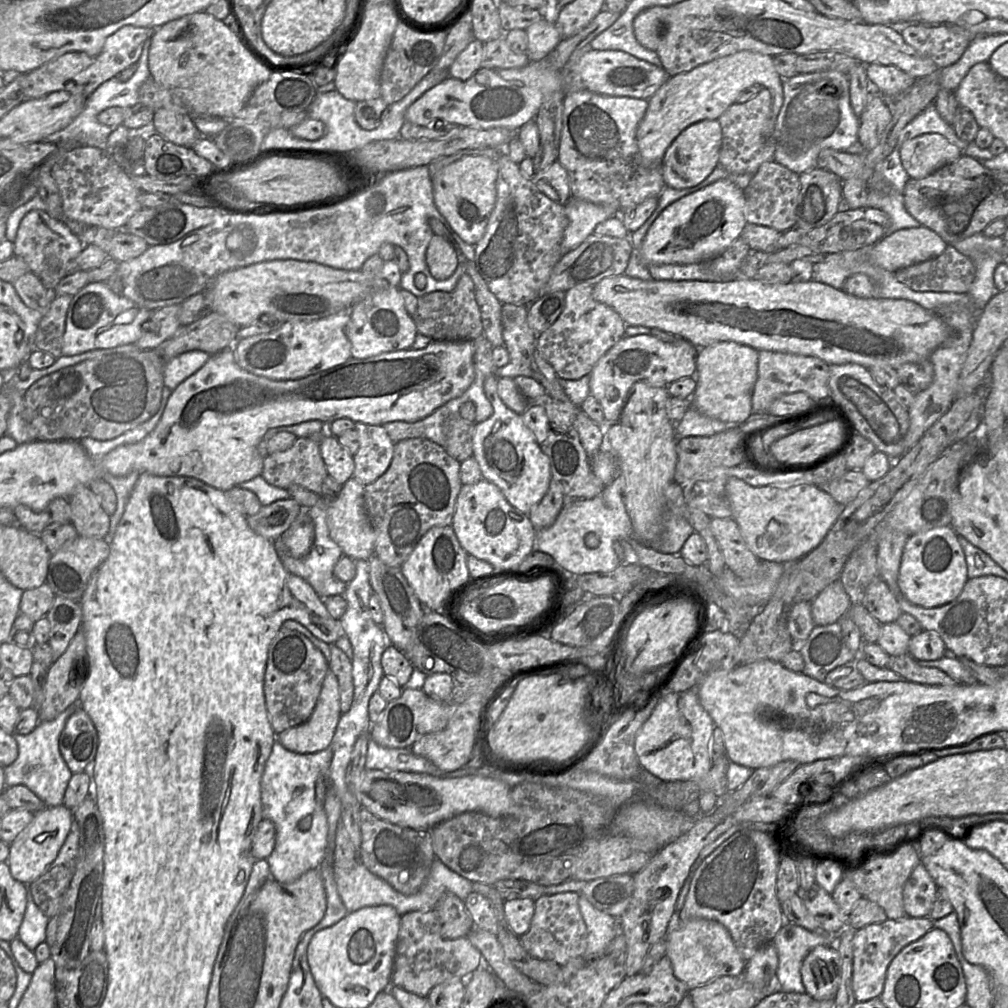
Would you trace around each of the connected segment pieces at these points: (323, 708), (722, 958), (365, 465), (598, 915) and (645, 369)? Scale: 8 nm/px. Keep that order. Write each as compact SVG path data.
M328 670L316 706L309 719L276 735L289 751L308 754L325 750L331 743L341 716L336 675Z
M694 918L680 922L674 930L666 935L666 955L671 961L675 977L682 981L688 990L703 985L712 979L723 976L740 976L746 965L746 960L735 946L729 931L721 923L703 918Z
M355 422L359 448L353 455L353 477L361 484L374 482L389 468L394 443L382 425Z
M580 895L578 905L587 928L587 946L582 956L593 960L603 954L619 933L619 922L595 908L584 895Z
M651 334L623 336L598 360L589 373L590 394L600 403L605 420L618 420L629 390L638 381L654 387L664 387L681 378L695 377L698 349L681 337L665 342Z

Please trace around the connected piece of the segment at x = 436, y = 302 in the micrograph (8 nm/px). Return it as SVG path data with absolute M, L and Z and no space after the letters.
M464 273L451 292L434 291L418 298L418 305L411 316L417 333L430 337L433 341L473 341L483 333L481 312L474 292L471 277Z

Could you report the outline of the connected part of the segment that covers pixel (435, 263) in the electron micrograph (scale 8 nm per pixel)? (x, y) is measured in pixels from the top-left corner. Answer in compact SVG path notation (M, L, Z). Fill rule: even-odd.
M436 234L429 242L425 260L430 274L436 280L449 278L458 265L458 257L451 242Z

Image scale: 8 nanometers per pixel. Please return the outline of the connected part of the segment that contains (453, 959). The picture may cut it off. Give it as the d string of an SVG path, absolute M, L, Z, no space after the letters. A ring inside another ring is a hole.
M435 909L413 911L401 916L391 983L408 992L427 997L431 989L452 979L467 980L483 963L480 951L465 937L448 940L441 935Z

